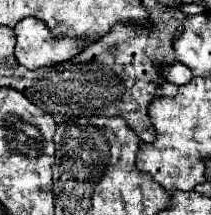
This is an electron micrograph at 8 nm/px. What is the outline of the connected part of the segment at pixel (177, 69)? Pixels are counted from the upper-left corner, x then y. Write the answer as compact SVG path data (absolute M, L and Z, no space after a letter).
M165 63L163 67L161 67L161 77L165 79L165 81L171 81L173 85L185 85L185 83L189 83L191 81L191 71L189 71L189 67L187 65L183 65L183 63Z

